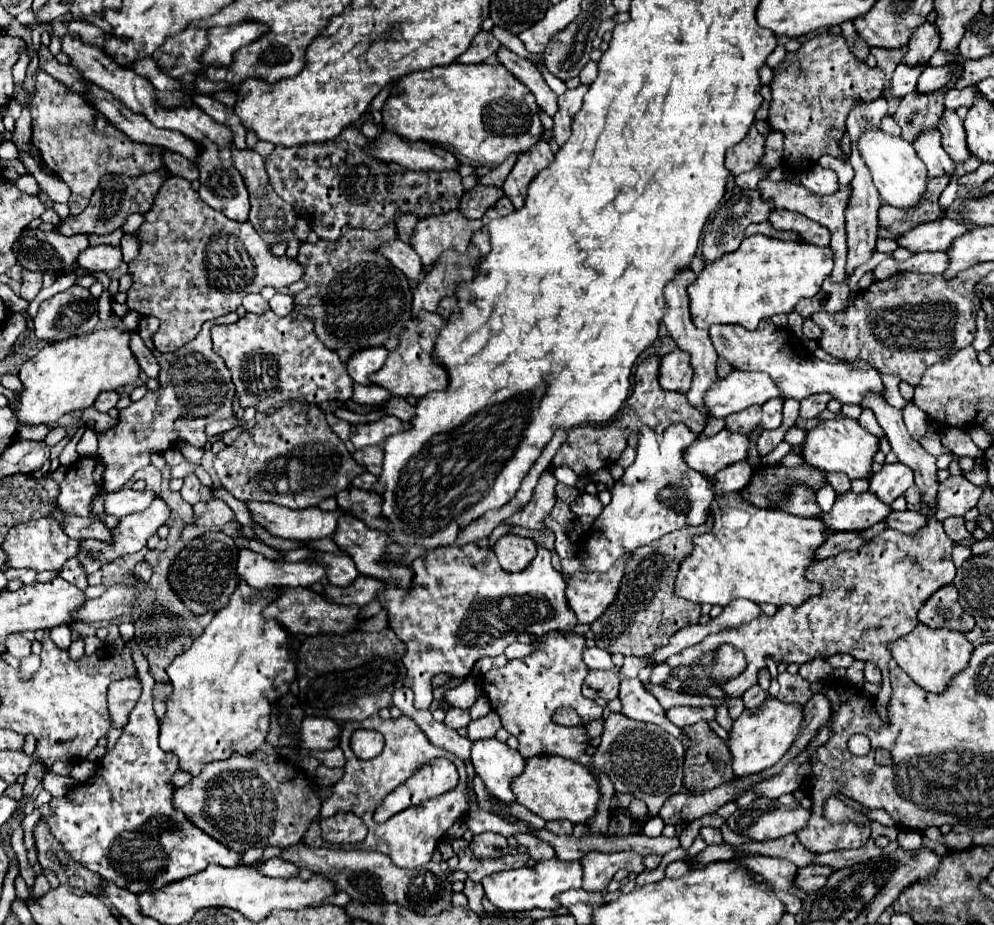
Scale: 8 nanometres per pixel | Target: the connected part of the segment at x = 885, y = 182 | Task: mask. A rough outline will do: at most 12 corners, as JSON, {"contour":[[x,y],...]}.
{"contour":[[867,128],[859,140],[879,198],[915,208],[927,168],[901,136]]}

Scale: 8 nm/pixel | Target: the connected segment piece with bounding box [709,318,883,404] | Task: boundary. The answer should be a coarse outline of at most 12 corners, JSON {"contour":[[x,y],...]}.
{"contour":[[765,318],[711,326],[735,370],[761,370],[786,399],[829,392],[843,404],[883,394],[867,362],[831,364]]}

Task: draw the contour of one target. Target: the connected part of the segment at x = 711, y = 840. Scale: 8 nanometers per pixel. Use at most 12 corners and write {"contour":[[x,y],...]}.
{"contour":[[705,826],[699,836],[707,844],[725,844],[721,830]]}

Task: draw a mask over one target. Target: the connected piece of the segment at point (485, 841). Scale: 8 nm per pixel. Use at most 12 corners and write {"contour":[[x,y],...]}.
{"contour":[[497,832],[475,834],[471,852],[477,858],[507,854],[507,838]]}

